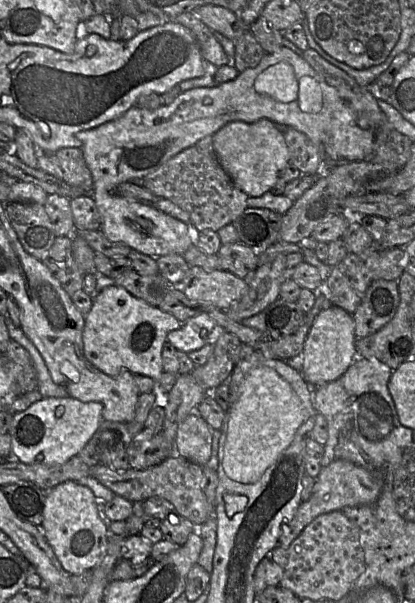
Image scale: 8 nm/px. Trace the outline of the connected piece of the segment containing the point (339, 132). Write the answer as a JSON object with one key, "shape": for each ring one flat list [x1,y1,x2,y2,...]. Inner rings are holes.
{"shape":[[282,46,273,53,266,53,256,67,240,72,233,80,214,87,184,91,171,104,162,105,154,110,141,108,136,104,109,122,77,133,78,139,82,142,81,149,85,161,92,174,92,196,101,216,100,230,109,240,126,243,132,249,154,257,171,253,183,255,191,245,197,246,199,230,193,225,187,225,154,206,123,197,117,194,115,189,121,183,142,180,176,154,207,136,213,136,229,122,252,123,260,119,269,119,274,123,303,132,314,143,322,146,325,162,346,163,367,160,372,158,375,152,375,133,370,129,359,127,354,112,340,98,337,90,329,86,302,56]]}

